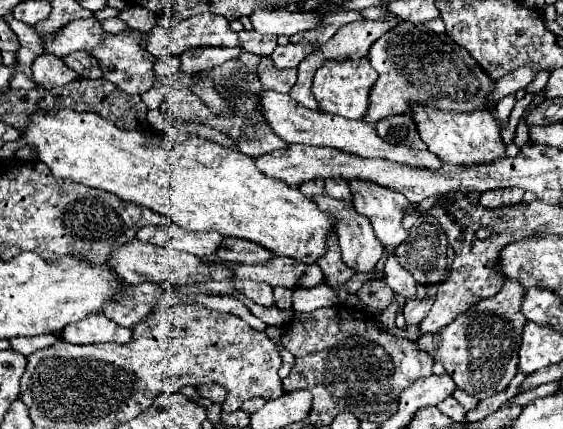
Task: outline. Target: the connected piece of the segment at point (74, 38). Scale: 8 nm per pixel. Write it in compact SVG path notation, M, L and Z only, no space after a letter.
M90 17L90 19L72 21L72 25L64 25L64 29L60 29L60 33L54 35L54 41L44 41L44 51L58 55L58 57L66 57L68 53L78 51L78 49L90 51L100 61L104 77L108 81L112 81L114 85L118 85L118 89L122 89L124 93L142 95L156 81L156 73L154 73L156 57L150 55L146 49L142 49L140 31L136 31L136 29L134 31L126 29L118 35L112 35L112 33L102 31L100 23L94 17Z

